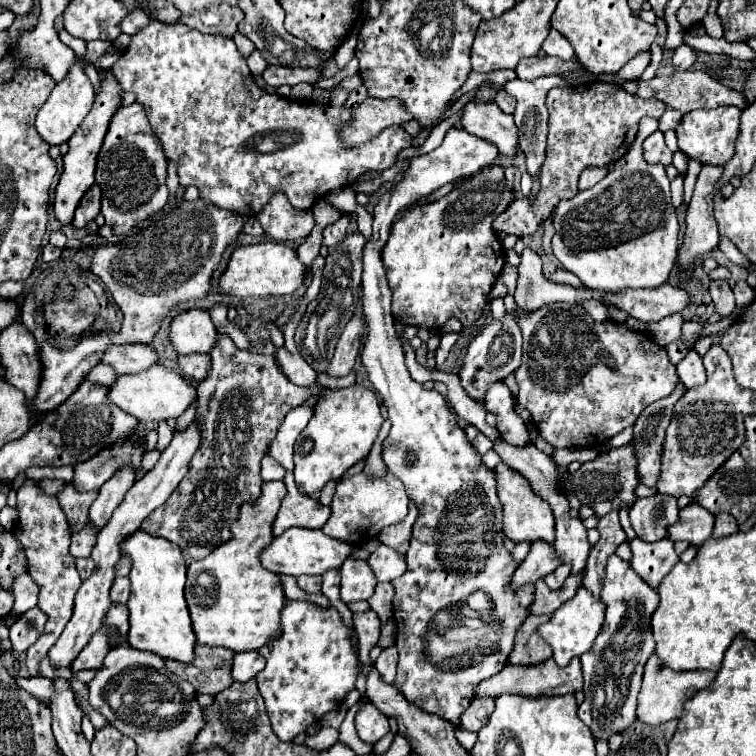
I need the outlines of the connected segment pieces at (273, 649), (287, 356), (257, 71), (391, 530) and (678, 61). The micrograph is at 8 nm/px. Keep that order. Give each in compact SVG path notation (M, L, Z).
M297 600L289 602L281 612L281 628L283 634L277 640L271 640L271 644L265 644L259 652L267 660L267 666L259 676L255 678L259 684L259 692L265 700L265 708L269 714L271 728L275 730L279 740L293 740L297 734L305 732L305 728L313 722L317 722L325 712L335 710L347 692L355 688L357 676L359 676L359 660L357 652L351 644L353 630L341 620L339 612L335 608L315 608L313 602Z
M287 348L275 350L275 362L281 366L281 370L287 374L287 378L298 386L313 386L317 372L303 360L300 354L291 354Z
M251 52L246 61L253 76L261 76L268 66L260 52Z
M409 502L409 514L403 522L399 524L391 524L387 528L383 528L383 532L379 532L379 542L395 548L397 552L407 552L409 548L409 538L411 538L411 526L417 520L419 510L415 508L415 502Z
M679 46L673 50L673 66L679 70L689 70L697 60L697 52L691 46Z

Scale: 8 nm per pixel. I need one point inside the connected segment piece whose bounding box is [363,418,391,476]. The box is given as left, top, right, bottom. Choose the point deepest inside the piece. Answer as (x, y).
(374, 466)

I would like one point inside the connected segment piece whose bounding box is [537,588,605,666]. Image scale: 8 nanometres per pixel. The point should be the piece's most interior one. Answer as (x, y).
(572, 630)

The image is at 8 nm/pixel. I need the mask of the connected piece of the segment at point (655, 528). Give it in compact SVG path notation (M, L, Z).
M655 494L649 498L639 498L631 506L629 518L641 540L655 542L667 538L667 528L679 520L679 506L675 498Z

